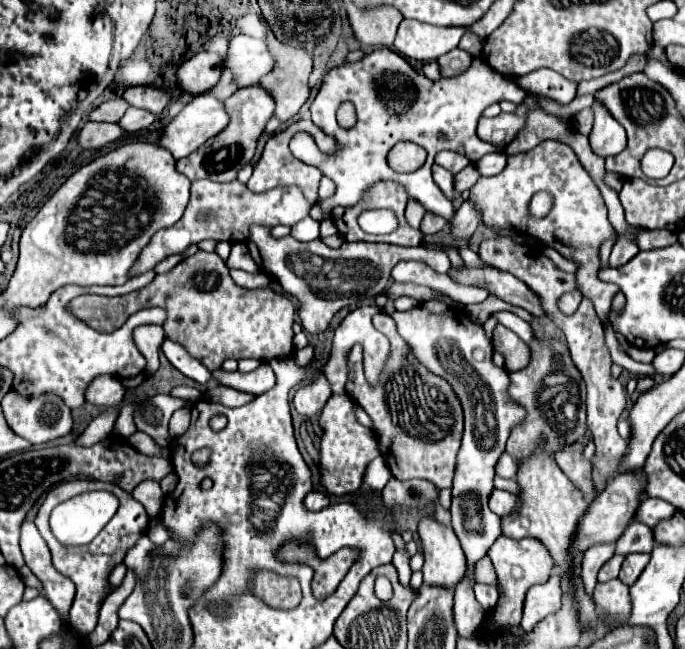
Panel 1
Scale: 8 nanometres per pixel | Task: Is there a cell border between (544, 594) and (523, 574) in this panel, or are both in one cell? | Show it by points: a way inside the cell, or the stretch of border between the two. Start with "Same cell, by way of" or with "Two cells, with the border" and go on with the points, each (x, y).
Two cells, with the border (519, 628), (523, 616), (524, 602), (528, 590), (530, 590), (532, 586), (545, 584), (550, 579), (551, 573), (554, 572)

